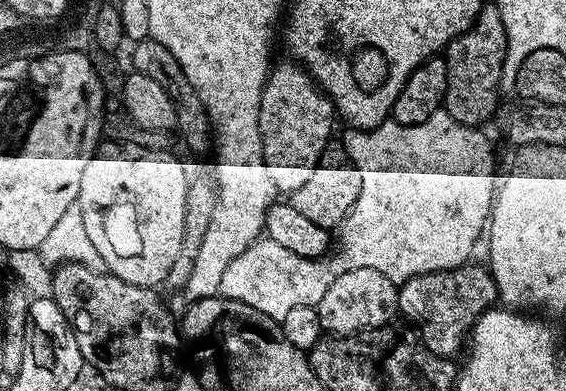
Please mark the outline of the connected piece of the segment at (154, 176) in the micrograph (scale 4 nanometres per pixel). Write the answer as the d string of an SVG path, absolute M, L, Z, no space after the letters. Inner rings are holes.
M127 145L125 149L110 150L107 154L98 152L88 160L88 168L84 168L84 177L80 180L76 205L84 216L84 229L88 231L92 244L96 244L96 252L100 252L106 270L128 284L154 288L165 283L184 236L183 159L142 154L142 146Z

